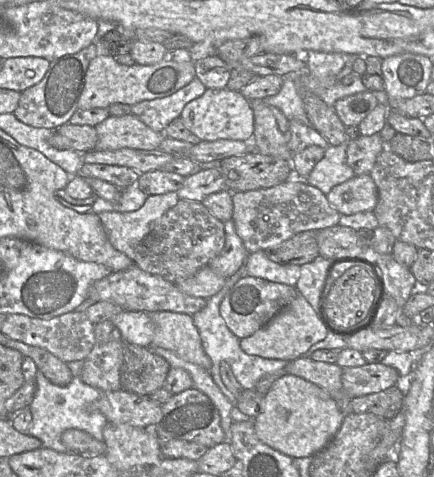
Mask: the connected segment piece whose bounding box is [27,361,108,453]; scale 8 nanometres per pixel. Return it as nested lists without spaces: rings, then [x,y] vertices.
[[[71,361],[67,363],[73,378],[66,386],[57,386],[51,383],[38,369],[35,376],[37,390],[30,405],[32,421],[27,434],[38,438],[42,447],[55,450],[60,453],[68,453],[68,449],[62,443],[62,433],[71,428],[80,429],[97,440],[103,440],[103,429],[108,421],[100,411],[89,411],[90,405],[100,399],[102,391],[94,388],[81,380],[83,361]]]

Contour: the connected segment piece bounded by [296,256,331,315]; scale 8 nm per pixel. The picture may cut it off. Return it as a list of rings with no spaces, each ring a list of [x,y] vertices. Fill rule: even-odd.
[[[320,256],[312,262],[300,266],[300,277],[296,289],[319,315],[322,315],[323,288],[330,268],[331,262],[329,262],[329,259]]]

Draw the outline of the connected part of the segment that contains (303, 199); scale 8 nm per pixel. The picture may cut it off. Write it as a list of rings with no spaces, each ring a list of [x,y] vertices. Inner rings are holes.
[[[295,176],[270,188],[233,192],[232,202],[232,221],[235,226],[235,231],[249,254],[277,246],[294,235],[304,231],[317,231],[335,226],[338,224],[342,215],[330,205],[327,196],[323,192],[308,184],[304,179],[299,179]]]

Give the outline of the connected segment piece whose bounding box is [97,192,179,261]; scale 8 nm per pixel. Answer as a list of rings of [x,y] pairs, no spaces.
[[[176,192],[147,196],[143,206],[133,212],[102,212],[99,218],[111,245],[132,259],[139,242],[152,225],[179,201]]]

